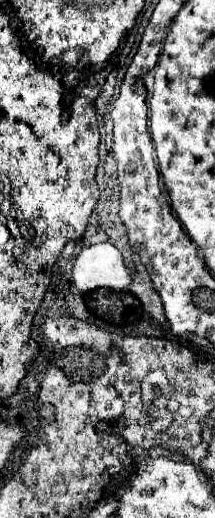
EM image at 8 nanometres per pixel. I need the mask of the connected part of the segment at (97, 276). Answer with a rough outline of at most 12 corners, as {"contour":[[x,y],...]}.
{"contour":[[112,243],[80,251],[72,281],[84,293],[124,291],[132,279]]}

